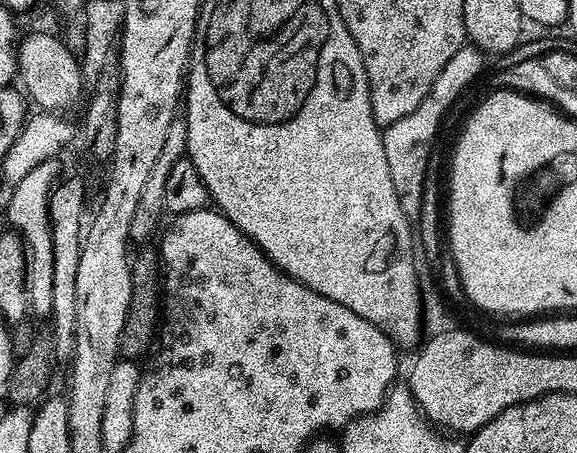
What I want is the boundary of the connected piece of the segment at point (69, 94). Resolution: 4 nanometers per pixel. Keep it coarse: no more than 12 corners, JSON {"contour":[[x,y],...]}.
{"contour":[[48,32],[16,46],[23,91],[48,114],[85,95],[77,53]]}

